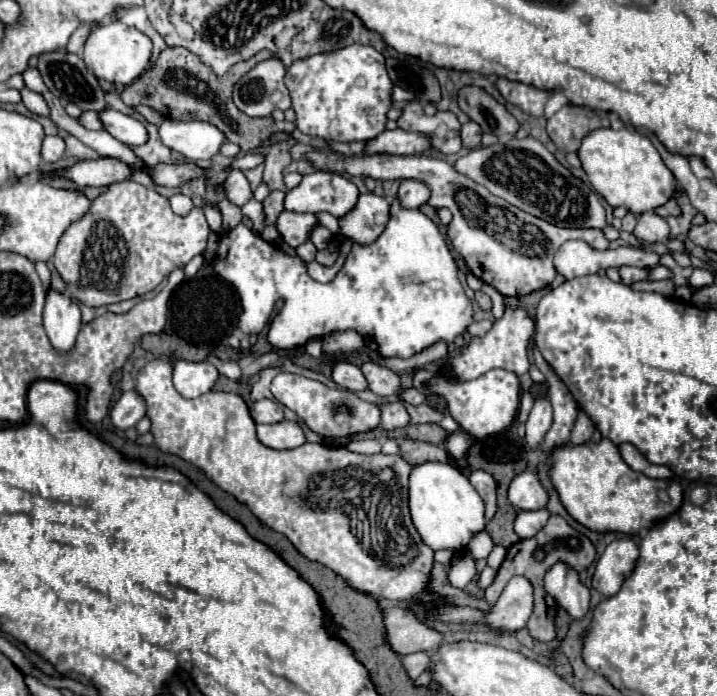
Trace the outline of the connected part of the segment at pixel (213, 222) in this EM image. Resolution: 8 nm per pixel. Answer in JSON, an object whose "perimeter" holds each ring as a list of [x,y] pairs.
{"perimeter":[[[207,203],[207,205],[203,205],[203,211],[205,211],[205,217],[207,217],[207,223],[209,223],[209,227],[213,229],[213,231],[217,231],[217,233],[221,233],[221,213],[211,205],[211,203]]]}

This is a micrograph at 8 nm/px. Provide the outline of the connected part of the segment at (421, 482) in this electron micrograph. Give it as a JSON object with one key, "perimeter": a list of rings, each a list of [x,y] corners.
{"perimeter":[[[429,461],[413,467],[409,477],[409,509],[415,529],[433,551],[463,551],[477,533],[485,531],[485,507],[477,489],[449,463]]]}

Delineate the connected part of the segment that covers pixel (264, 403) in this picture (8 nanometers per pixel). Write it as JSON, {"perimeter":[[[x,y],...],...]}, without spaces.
{"perimeter":[[[261,399],[251,405],[251,415],[255,423],[279,423],[283,421],[283,405],[271,399]]]}

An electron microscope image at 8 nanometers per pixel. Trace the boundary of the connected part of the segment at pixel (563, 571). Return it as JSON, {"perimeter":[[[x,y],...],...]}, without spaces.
{"perimeter":[[[553,565],[545,575],[545,589],[575,621],[581,621],[587,615],[589,589],[579,581],[579,575],[569,565]]]}

